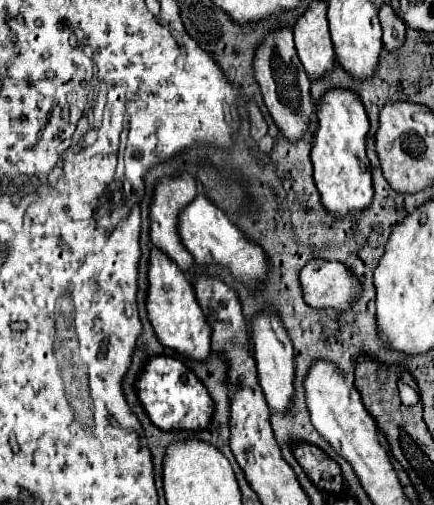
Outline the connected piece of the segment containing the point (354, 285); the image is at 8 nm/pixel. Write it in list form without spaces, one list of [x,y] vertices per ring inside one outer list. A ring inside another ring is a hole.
[[[309,260],[299,272],[305,304],[313,308],[349,308],[361,294],[359,282],[341,262]]]

